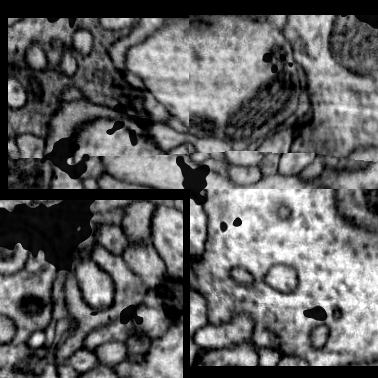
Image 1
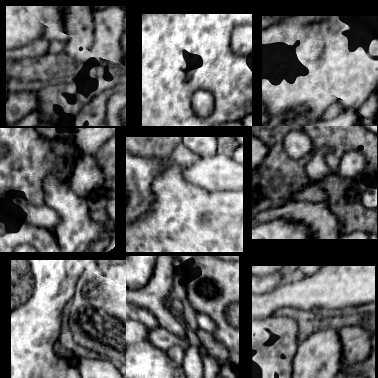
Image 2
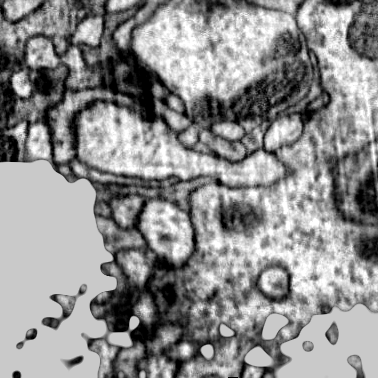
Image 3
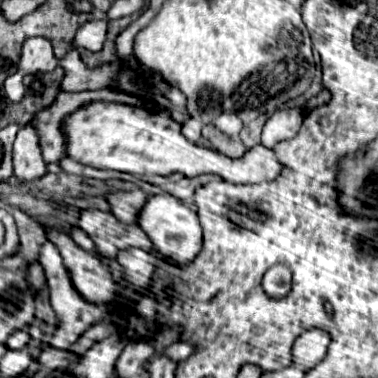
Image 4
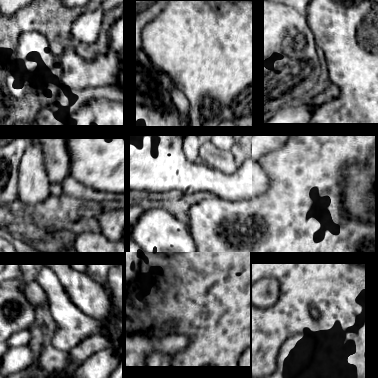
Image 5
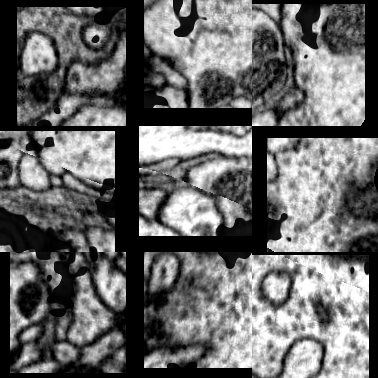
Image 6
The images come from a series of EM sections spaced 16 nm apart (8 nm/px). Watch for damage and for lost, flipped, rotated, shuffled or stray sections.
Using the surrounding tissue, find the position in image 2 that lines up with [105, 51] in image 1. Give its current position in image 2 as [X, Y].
[269, 151]

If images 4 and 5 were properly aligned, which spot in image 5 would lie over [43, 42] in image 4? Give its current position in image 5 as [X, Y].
[39, 37]

